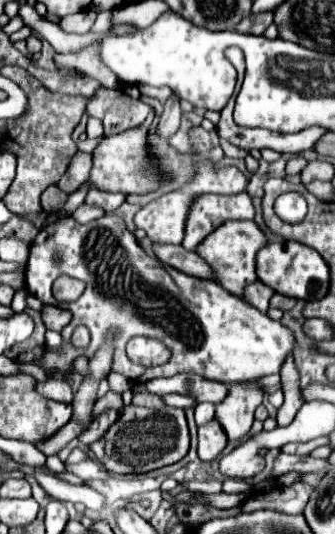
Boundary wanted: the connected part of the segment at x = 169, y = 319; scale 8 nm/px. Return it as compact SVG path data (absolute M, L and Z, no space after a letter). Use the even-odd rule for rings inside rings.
M66 214L58 216L52 224L46 224L30 246L30 260L24 276L30 294L44 304L68 308L72 312L72 322L62 330L64 350L52 352L46 348L44 364L54 370L70 370L72 360L80 354L90 358L90 354L102 344L106 326L122 326L122 338L118 338L112 370L122 372L132 382L148 382L152 378L174 376L180 372L192 372L222 382L256 380L280 374L286 358L292 356L296 348L294 332L288 326L254 310L254 306L230 294L218 282L188 278L186 274L160 264L156 258L150 258L126 228L126 222L116 214L106 214L90 224L78 224ZM54 254L60 254L60 264L54 262ZM170 272L178 274L176 282ZM64 274L88 284L84 294L74 302L58 302L52 294L54 280ZM78 326L90 330L92 342L86 348L76 348L72 344L72 332ZM132 336L160 338L170 346L172 358L166 364L151 368L133 363L126 353L126 345Z

